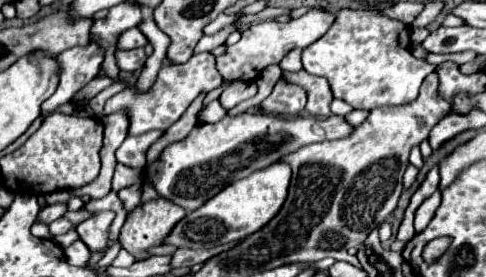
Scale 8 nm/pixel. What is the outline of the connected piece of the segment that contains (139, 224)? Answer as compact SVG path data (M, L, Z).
M166 199L140 205L136 211L130 213L130 217L126 219L120 231L122 247L136 261L148 259L150 257L148 249L162 245L164 239L174 229L174 225L184 215L186 211L182 211L182 207L174 207L174 203L166 203Z

